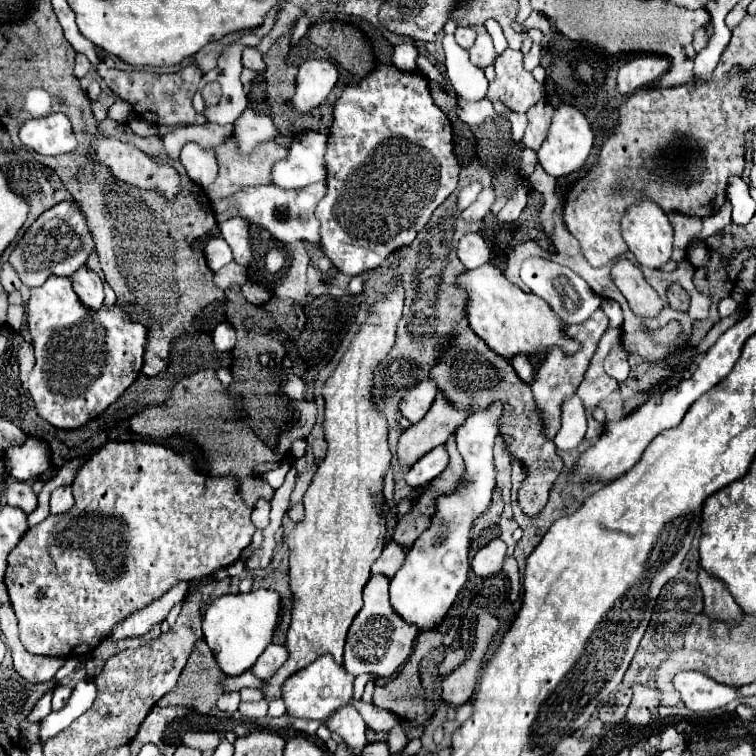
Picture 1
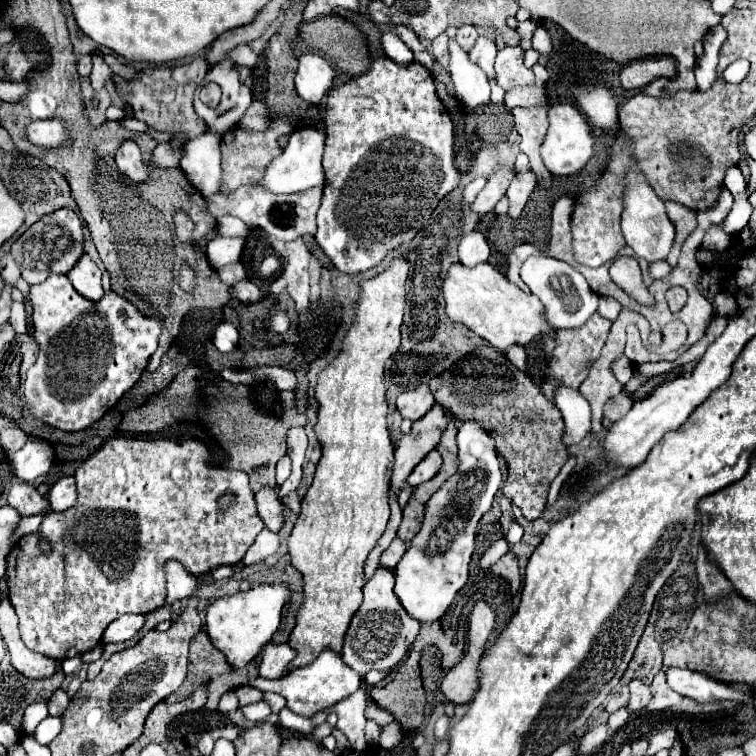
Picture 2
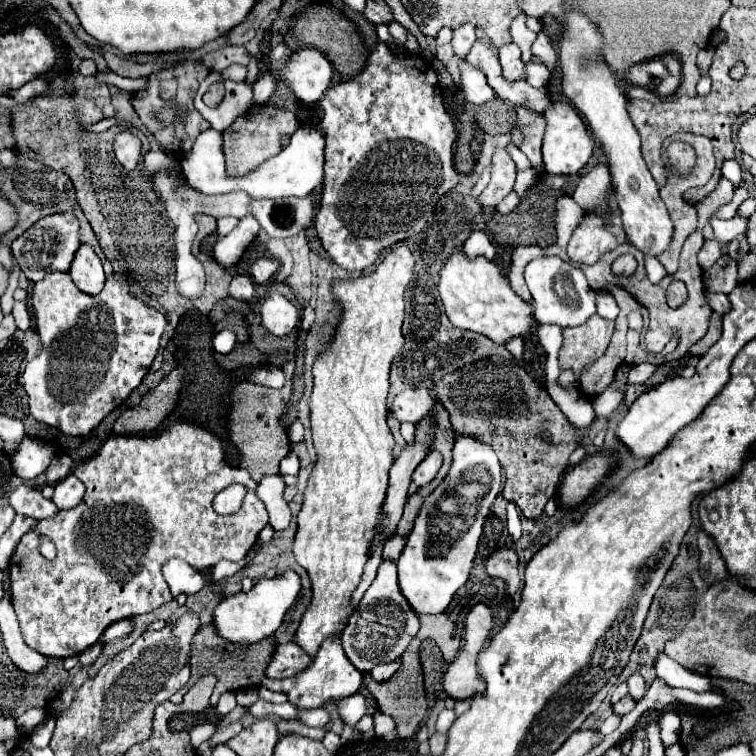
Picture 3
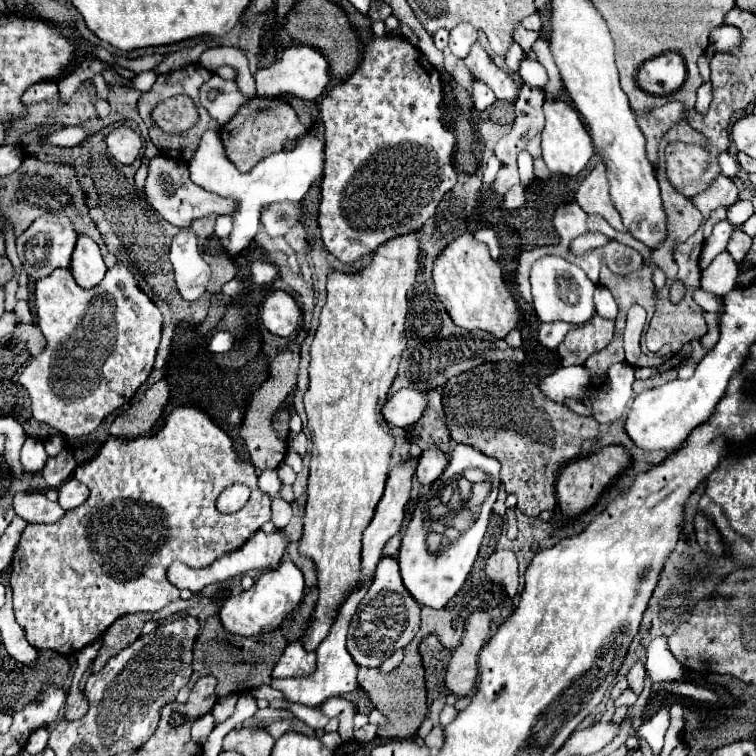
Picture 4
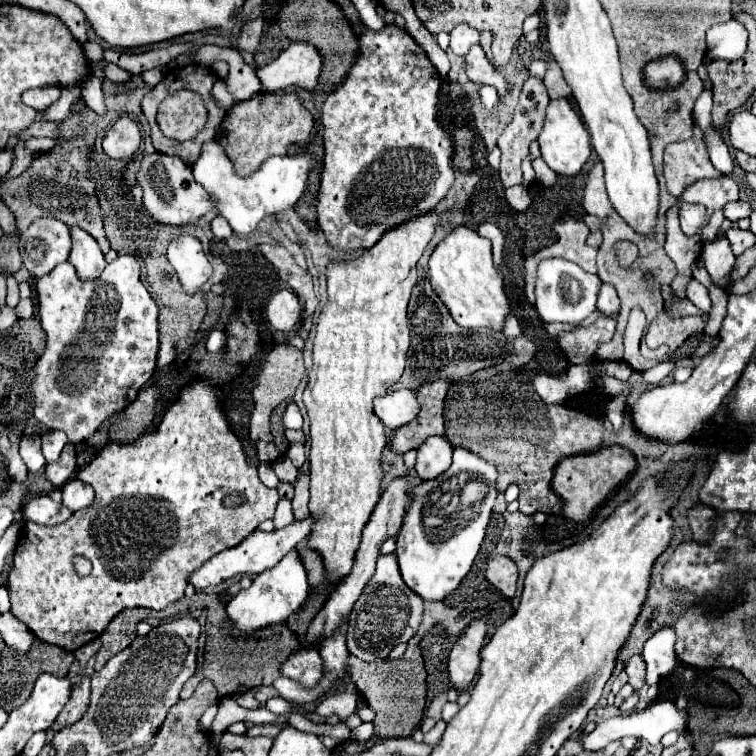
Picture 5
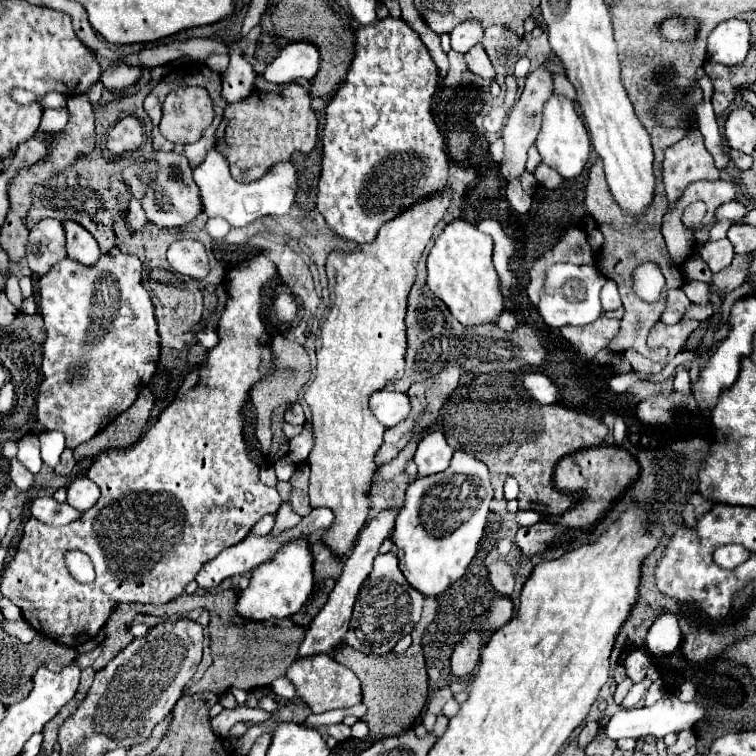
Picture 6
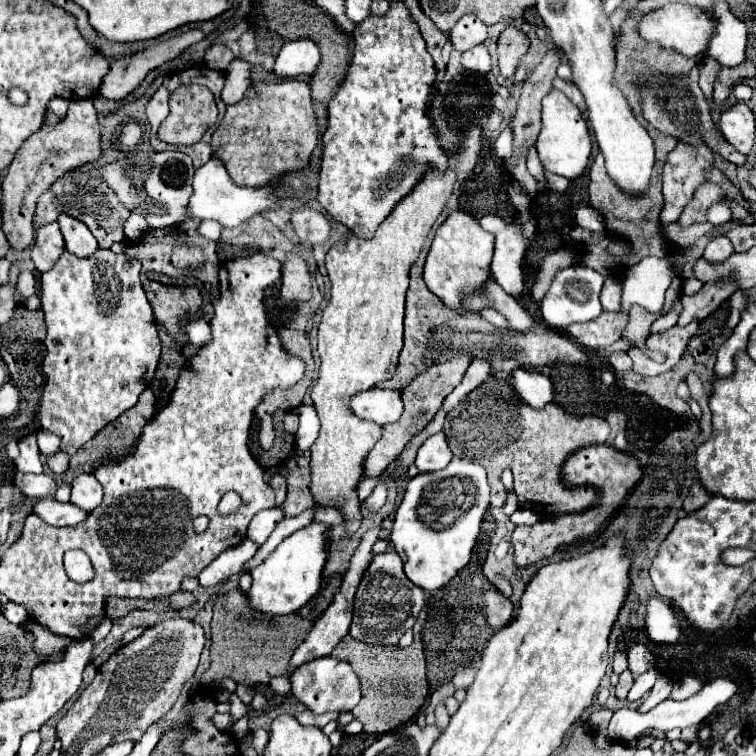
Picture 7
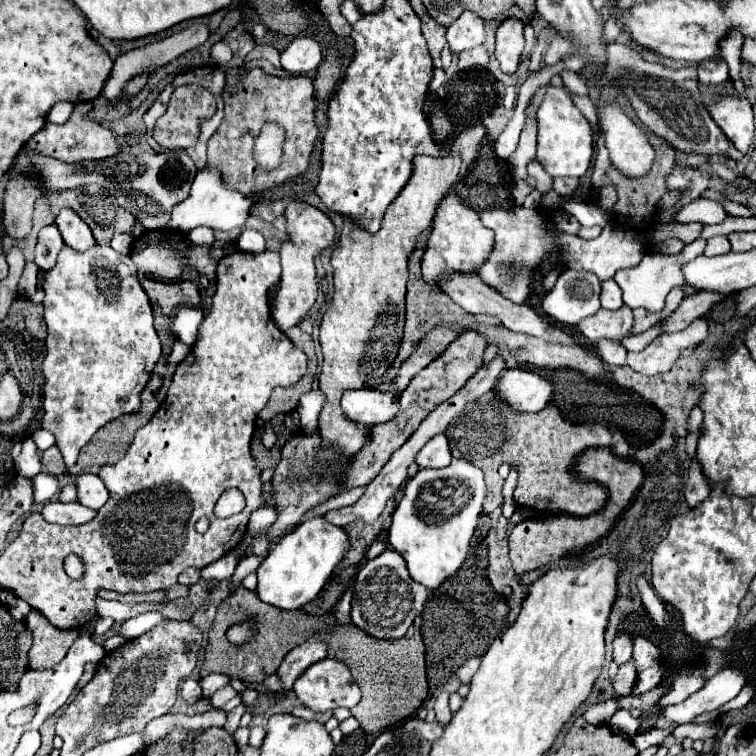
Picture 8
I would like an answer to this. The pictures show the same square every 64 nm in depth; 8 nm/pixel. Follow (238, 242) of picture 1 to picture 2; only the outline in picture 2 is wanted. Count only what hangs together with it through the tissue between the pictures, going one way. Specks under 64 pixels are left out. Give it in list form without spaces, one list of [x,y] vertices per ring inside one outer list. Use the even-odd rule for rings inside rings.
[[[222,216],[218,220],[218,234],[220,236],[238,236],[246,232],[246,224],[234,216]]]

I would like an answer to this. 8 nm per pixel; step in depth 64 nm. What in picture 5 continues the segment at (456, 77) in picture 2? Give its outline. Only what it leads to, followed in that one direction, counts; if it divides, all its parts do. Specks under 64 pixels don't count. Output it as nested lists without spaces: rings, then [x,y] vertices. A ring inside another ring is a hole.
[[[482,88],[480,90],[480,98],[482,98],[482,104],[484,108],[494,108],[494,104],[498,102],[498,92],[494,88]]]

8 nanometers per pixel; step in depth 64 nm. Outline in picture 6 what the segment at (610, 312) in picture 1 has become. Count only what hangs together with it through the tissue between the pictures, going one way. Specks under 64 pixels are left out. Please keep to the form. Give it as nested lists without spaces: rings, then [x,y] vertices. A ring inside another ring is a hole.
[[[606,282],[604,284],[604,288],[602,288],[602,292],[600,292],[600,300],[602,300],[602,308],[606,310],[606,312],[610,312],[610,310],[618,310],[620,306],[622,306],[622,300],[620,300],[620,292],[618,292],[618,288],[616,288],[616,282]]]

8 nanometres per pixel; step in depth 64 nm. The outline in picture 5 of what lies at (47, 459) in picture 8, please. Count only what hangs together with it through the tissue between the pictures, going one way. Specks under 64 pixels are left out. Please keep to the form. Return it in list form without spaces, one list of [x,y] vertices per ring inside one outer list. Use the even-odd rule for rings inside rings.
[[[66,444],[60,454],[60,460],[54,464],[46,464],[46,478],[60,488],[74,476],[74,472],[76,472],[76,452],[72,444]]]

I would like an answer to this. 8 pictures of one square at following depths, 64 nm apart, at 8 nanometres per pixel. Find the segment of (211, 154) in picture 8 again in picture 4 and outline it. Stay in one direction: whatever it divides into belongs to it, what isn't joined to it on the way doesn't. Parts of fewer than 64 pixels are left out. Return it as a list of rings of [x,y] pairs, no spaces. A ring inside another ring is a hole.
[[[250,98],[246,104],[240,106],[236,116],[220,128],[220,138],[224,142],[226,154],[230,162],[240,172],[250,172],[262,158],[282,152],[284,144],[288,140],[296,140],[302,136],[308,128],[300,122],[296,110],[284,100],[284,98]]]

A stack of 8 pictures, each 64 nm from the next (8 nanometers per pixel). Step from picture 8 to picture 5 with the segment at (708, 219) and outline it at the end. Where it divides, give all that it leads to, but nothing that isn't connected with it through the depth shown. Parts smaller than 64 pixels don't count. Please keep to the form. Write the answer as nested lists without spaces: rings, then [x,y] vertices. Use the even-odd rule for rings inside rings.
[[[736,200],[736,202],[730,202],[730,204],[724,206],[724,216],[728,220],[732,220],[732,222],[736,222],[740,218],[748,218],[750,212],[752,212],[750,204],[748,202],[742,202],[742,200]]]

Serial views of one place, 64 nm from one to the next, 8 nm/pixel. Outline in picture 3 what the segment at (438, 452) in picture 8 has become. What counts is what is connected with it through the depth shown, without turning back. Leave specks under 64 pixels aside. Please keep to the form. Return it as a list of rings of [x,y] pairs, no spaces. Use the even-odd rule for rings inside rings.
[[[428,452],[428,456],[418,464],[418,468],[416,468],[414,476],[412,476],[412,482],[418,484],[418,486],[424,486],[424,484],[432,482],[436,478],[440,466],[442,466],[440,454],[438,452]]]

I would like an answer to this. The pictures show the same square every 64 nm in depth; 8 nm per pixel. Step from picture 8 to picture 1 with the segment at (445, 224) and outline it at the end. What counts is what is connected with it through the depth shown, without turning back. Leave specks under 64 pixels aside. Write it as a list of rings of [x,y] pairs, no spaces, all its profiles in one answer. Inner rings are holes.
[[[484,264],[476,270],[460,272],[456,276],[456,282],[464,290],[464,312],[470,328],[492,350],[496,350],[496,354],[510,360],[516,354],[530,356],[552,346],[560,346],[568,354],[580,348],[578,342],[564,336],[562,322],[554,316],[554,312],[542,298],[522,292],[516,284],[508,282],[496,266]]]

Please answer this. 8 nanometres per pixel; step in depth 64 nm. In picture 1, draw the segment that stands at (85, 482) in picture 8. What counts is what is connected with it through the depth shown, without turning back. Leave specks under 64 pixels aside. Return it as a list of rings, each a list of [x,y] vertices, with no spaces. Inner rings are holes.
[[[60,486],[50,496],[50,514],[62,514],[68,512],[74,506],[74,496],[70,486]]]

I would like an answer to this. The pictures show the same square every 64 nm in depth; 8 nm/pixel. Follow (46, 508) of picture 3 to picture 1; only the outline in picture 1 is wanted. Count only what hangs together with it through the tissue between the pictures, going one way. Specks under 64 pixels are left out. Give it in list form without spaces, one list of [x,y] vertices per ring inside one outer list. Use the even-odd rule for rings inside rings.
[[[12,482],[8,488],[8,506],[16,506],[24,514],[32,514],[38,506],[38,496],[28,482]]]

